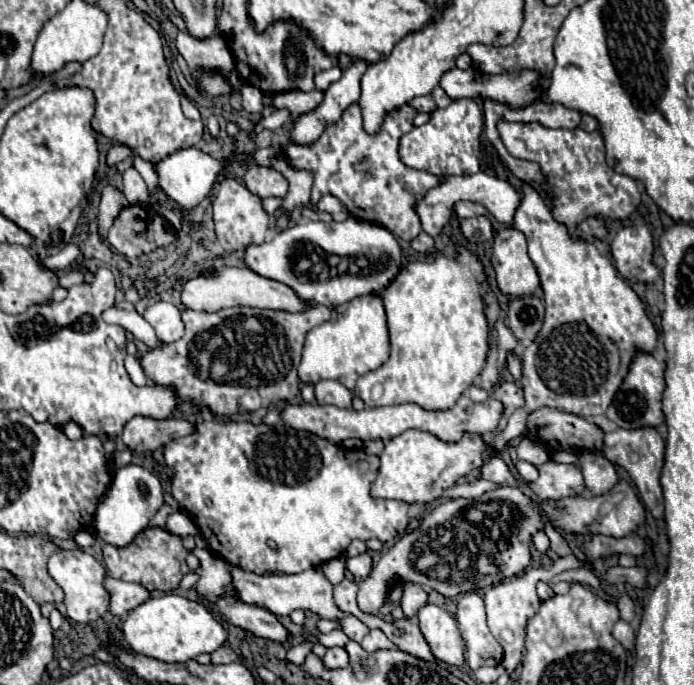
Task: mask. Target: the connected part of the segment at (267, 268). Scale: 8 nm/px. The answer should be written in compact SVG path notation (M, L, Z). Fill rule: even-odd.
M352 216L344 222L330 224L310 220L306 224L296 224L278 232L270 242L248 244L244 248L244 264L264 278L290 286L306 302L336 306L350 302L356 296L380 294L402 270L402 248L390 230L384 230L384 226L372 222L364 222ZM308 248L312 250L314 268L310 272L298 272L296 260L300 258L302 250L306 252Z

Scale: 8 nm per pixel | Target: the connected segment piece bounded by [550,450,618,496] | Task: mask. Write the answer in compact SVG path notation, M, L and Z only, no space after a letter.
M552 450L550 456L554 462L578 466L584 476L586 494L590 494L590 496L606 494L618 482L618 474L614 470L614 464L608 458L604 458L604 454L600 454L600 452Z

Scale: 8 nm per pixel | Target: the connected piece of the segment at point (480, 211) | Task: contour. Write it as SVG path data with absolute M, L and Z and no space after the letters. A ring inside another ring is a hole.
M458 202L454 206L456 214L460 218L472 218L472 216L488 216L488 210L484 210L484 206L476 206L472 202Z

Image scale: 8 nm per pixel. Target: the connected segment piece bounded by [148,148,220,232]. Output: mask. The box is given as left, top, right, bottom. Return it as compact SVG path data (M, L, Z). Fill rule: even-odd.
M186 148L186 150L178 150L174 154L166 156L164 160L160 160L156 164L156 172L158 172L158 184L162 188L162 192L172 202L176 202L176 206L180 206L180 208L160 208L160 206L148 206L148 208L154 210L156 214L160 214L166 220L168 228L180 232L184 216L190 214L210 194L210 190L216 182L216 176L220 172L220 162L216 158L204 154L198 148Z

